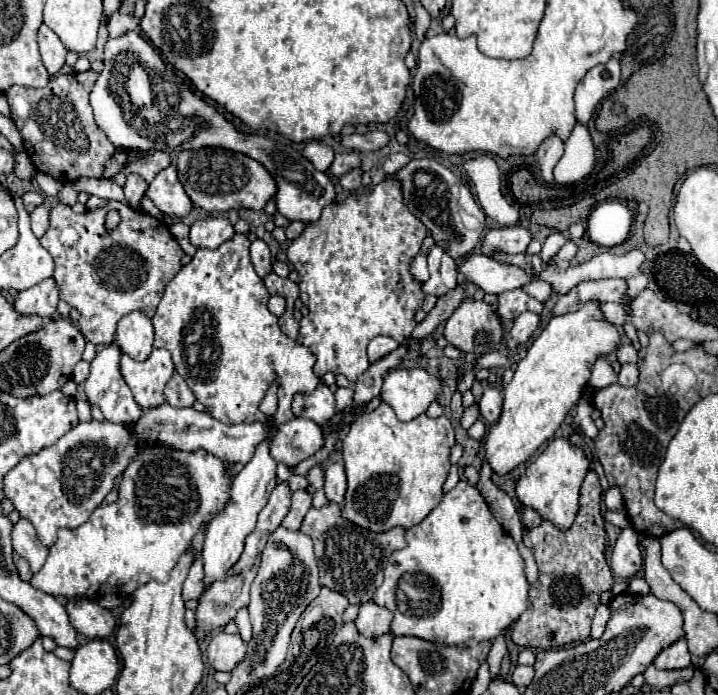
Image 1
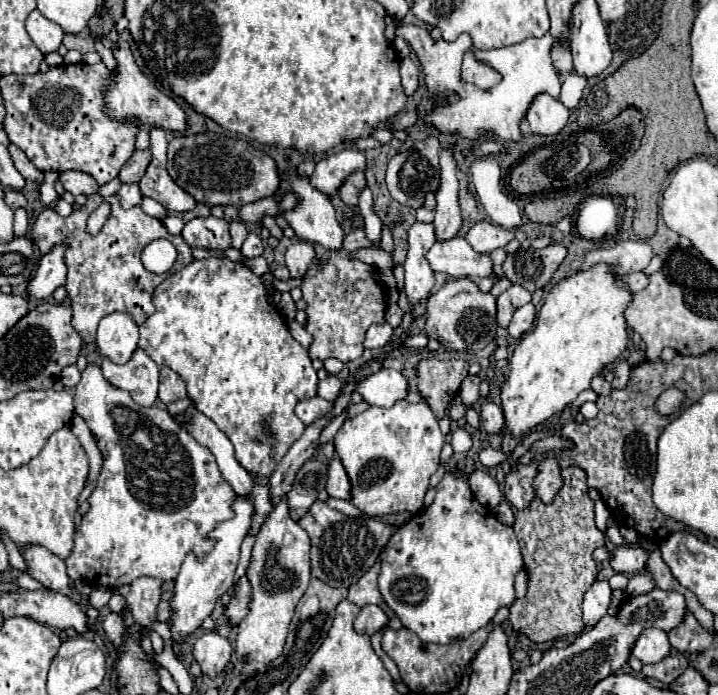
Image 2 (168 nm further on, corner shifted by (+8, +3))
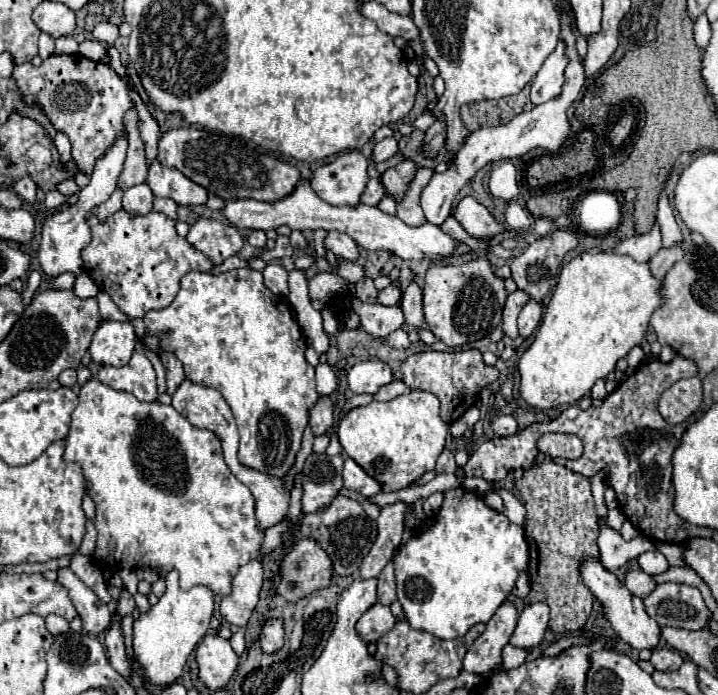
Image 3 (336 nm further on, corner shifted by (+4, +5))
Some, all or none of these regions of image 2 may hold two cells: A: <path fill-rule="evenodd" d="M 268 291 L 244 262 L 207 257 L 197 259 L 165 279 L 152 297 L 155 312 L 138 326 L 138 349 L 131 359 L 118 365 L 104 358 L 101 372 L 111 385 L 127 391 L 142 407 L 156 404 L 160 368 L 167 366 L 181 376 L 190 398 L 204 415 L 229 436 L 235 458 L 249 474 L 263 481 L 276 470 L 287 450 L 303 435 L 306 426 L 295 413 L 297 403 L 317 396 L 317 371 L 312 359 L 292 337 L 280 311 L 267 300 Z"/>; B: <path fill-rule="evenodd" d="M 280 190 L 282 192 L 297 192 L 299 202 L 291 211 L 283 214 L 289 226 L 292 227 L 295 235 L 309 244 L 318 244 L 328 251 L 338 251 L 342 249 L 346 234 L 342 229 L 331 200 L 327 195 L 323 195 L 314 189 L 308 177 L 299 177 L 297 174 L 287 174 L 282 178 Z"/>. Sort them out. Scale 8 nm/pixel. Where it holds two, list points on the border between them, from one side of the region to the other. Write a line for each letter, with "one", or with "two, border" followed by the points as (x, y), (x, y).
A: two, border (138, 348), (149, 357), (159, 368)
B: one

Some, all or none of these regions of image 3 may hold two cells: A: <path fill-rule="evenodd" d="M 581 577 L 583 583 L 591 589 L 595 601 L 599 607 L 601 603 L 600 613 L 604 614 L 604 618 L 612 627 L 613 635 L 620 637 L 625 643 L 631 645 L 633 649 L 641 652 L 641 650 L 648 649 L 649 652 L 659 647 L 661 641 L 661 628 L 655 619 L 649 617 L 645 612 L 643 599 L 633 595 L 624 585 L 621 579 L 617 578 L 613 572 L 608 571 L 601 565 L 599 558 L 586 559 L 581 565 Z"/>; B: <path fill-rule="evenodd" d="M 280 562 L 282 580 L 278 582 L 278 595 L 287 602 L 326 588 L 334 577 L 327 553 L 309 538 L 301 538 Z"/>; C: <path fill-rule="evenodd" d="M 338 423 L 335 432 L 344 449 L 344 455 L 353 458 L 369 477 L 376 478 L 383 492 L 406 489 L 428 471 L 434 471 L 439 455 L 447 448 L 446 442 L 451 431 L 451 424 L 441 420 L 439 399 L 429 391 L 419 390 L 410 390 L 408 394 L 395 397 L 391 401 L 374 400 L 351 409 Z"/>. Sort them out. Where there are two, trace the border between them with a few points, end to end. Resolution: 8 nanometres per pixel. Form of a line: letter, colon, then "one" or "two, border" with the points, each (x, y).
A: one
B: one
C: one

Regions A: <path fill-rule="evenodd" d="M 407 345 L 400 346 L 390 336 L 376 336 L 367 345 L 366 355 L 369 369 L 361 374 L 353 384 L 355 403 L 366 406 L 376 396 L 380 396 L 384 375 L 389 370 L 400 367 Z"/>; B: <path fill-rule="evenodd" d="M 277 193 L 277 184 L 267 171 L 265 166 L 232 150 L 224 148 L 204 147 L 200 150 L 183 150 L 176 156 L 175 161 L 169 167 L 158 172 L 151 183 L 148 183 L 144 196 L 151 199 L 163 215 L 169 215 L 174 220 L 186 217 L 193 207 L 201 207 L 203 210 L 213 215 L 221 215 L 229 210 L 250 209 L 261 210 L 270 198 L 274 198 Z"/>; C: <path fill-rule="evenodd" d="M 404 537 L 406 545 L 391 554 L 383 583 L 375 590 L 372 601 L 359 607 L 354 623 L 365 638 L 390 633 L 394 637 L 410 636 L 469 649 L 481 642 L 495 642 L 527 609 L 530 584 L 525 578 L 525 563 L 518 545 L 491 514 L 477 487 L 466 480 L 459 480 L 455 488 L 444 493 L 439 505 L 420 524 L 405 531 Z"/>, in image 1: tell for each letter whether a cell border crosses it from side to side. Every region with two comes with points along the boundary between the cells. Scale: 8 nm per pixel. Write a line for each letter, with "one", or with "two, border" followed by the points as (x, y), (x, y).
A: two, border (398, 347), (384, 356), (370, 364)
B: two, border (174, 161), (178, 181), (194, 205)
C: two, border (371, 601), (384, 606), (392, 613), (389, 627), (390, 632)

